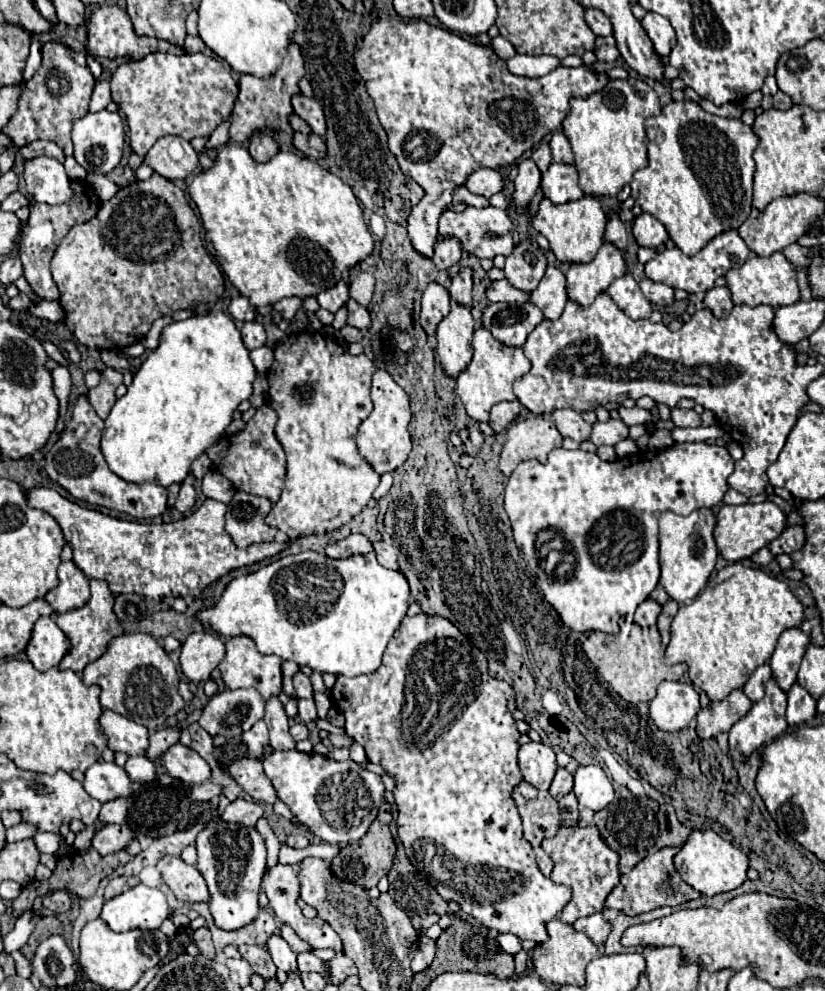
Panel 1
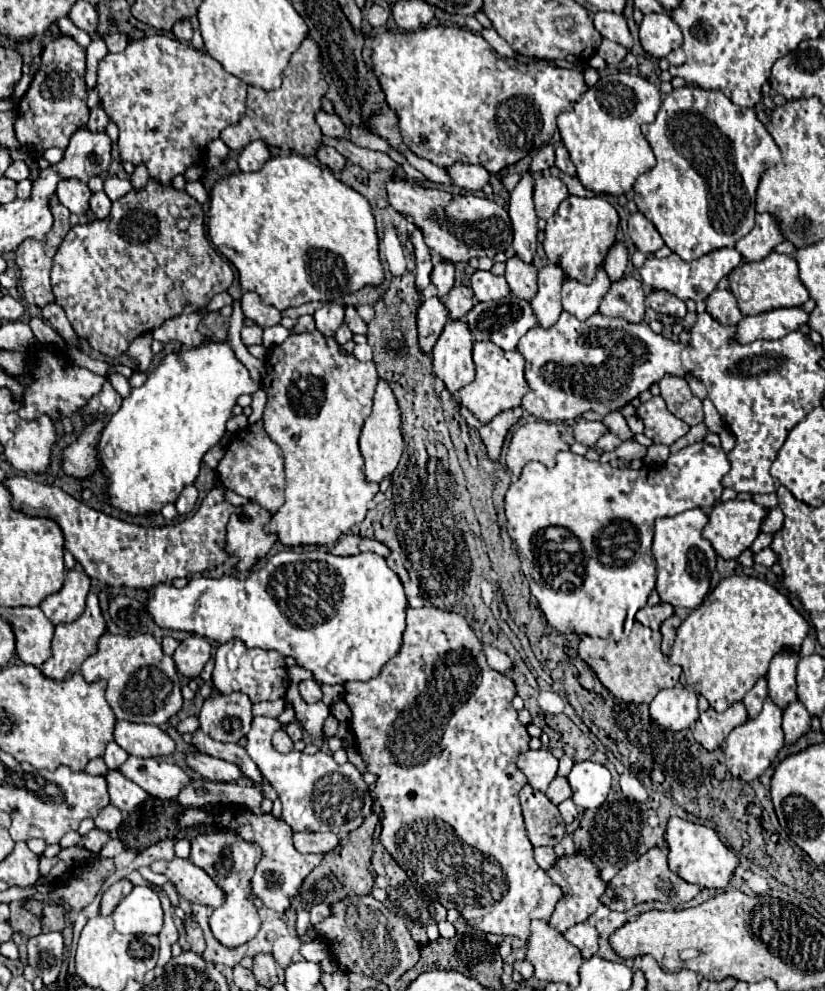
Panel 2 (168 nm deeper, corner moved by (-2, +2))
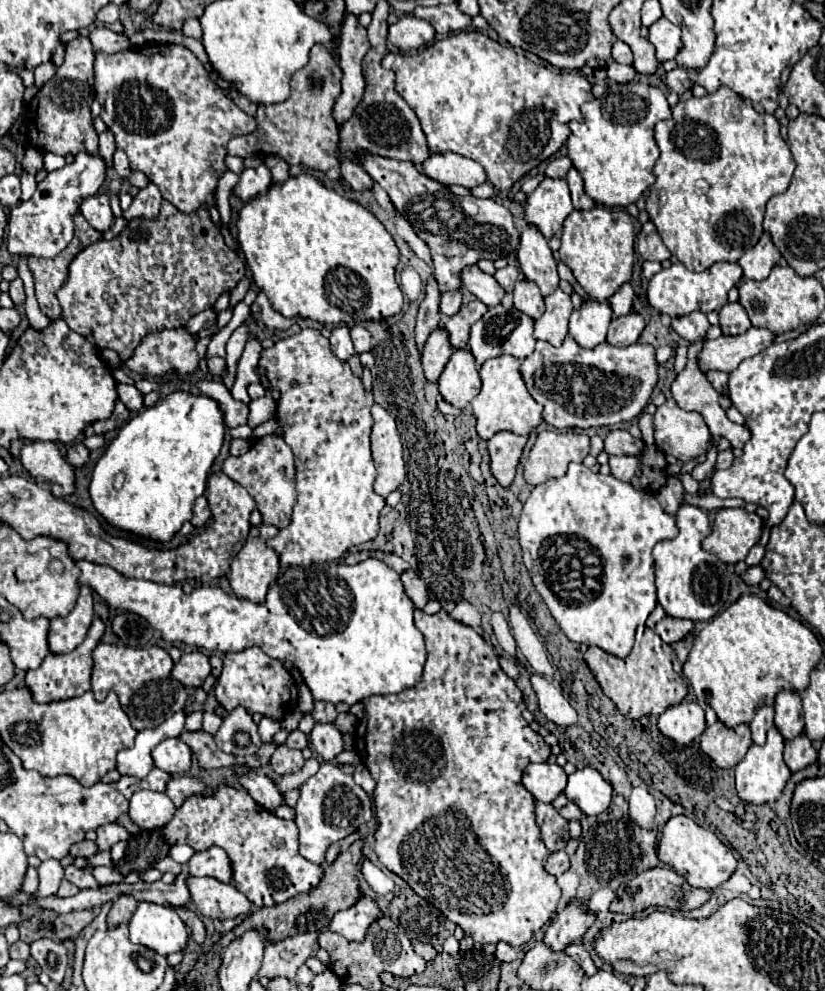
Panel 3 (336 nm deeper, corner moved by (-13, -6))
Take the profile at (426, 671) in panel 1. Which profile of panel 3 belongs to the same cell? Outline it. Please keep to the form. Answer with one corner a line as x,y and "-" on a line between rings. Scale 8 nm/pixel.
422,610
414,612
414,624
424,634
426,640
426,668
422,674
422,680
414,684
412,688
402,690
402,694
392,696
370,696
362,700
364,704
364,718
358,726
358,734
354,738
356,748
362,748
362,758
366,768
370,770
372,778
376,780
374,790
374,804
376,804
376,816
378,816
378,830
376,830
376,854
380,862
394,874
398,874
402,880
408,882
408,886
422,898
426,898
430,904
434,904
448,920
462,926
464,934
472,936
474,942
508,942
516,948
530,942
530,938
556,914
556,906
560,900
560,888
556,884
556,878
544,870
544,862
548,858
548,850
540,838
540,830
534,822
534,796
522,786
522,774
524,768
530,762
544,762
550,756
550,746
542,740
538,732
534,732
528,722
522,718
522,712
526,710
522,692
516,686
512,678
504,674
504,670
498,664
498,656
476,630
470,626
454,622
444,610
440,610
434,616
424,614

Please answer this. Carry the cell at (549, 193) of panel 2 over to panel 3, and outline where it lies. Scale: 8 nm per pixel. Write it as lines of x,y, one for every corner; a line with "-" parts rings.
544,178
526,200
526,222
534,224
546,238
562,232
562,222
574,210
566,180

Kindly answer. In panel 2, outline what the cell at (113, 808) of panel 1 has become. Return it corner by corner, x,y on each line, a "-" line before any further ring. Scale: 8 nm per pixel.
105,806
101,812
99,812
99,816
93,820
95,822
95,828
99,828
99,830
103,830
103,832
107,832
107,834
113,834
117,828
119,828
119,824
121,824
121,810
119,808
115,808
115,806

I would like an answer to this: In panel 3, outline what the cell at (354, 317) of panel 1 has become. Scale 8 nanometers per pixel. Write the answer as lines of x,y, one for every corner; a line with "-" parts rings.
354,324
350,328
350,336
352,336
352,342
354,342
356,352
362,354
362,352
372,350
372,334
362,324

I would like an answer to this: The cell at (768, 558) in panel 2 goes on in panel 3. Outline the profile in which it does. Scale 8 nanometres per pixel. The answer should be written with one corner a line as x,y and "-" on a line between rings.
760,564
748,568
748,570
742,574
742,580
744,580
746,584
760,584
764,578
766,578
766,570
762,570

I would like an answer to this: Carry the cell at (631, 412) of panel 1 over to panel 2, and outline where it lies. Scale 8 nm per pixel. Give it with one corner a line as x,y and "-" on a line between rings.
653,396
649,402
641,404
637,408
637,416
645,424
643,434
647,438
651,438
655,444
671,446
675,440
679,440
681,436
685,436
689,432
689,424
685,424
683,420
673,416
667,410
665,400
661,396

